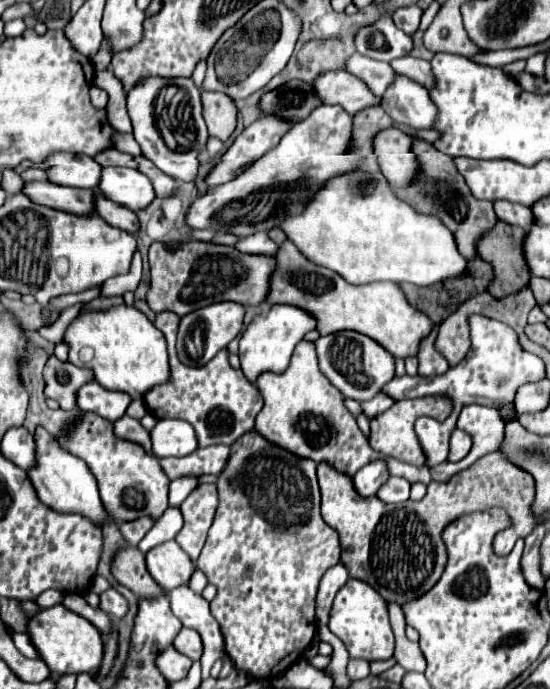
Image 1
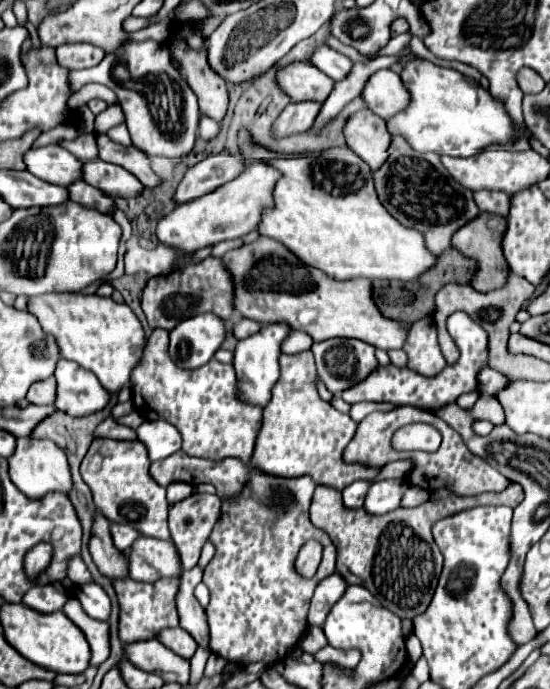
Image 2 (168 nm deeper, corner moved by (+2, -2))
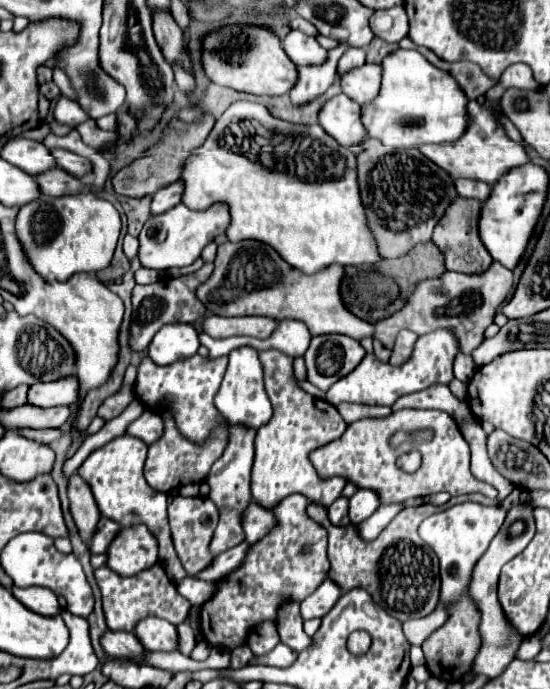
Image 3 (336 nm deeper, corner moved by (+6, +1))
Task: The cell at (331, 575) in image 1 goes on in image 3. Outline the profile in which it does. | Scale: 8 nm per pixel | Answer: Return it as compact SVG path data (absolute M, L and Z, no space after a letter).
M325 580L313 594L309 594L301 602L301 616L305 620L323 618L335 606L339 596L341 596L339 586L335 586L335 582L331 582L331 580Z

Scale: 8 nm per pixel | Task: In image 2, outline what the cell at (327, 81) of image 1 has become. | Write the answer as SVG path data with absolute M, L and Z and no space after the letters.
M291 63L277 73L277 83L293 101L317 101L325 103L335 87L335 81L327 77L311 63Z

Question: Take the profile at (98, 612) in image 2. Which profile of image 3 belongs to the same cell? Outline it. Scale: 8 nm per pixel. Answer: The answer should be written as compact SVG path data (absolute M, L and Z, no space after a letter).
M27 532L15 536L1 552L1 566L5 574L13 580L15 586L29 588L29 586L43 586L55 592L63 610L87 618L93 612L93 592L87 584L83 568L73 554L61 554L53 546L53 538L43 536L39 532Z

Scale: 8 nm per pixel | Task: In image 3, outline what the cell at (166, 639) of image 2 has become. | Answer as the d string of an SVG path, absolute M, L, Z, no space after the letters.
M143 618L135 624L133 634L141 642L141 646L149 652L161 650L161 652L171 652L177 650L177 630L173 624L161 618Z

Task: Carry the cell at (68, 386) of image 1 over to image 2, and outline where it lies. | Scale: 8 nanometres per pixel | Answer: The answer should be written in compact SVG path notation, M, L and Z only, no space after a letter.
M55 377L43 379L39 383L33 383L29 393L27 393L27 401L35 403L35 405L55 405L57 399L57 387L55 387Z

